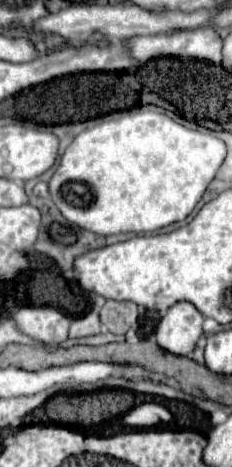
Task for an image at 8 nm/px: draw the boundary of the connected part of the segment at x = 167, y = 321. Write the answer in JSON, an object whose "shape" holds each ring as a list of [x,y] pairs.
{"shape":[[[190,302],[174,304],[156,326],[156,342],[162,350],[188,356],[202,336],[204,316]]]}

